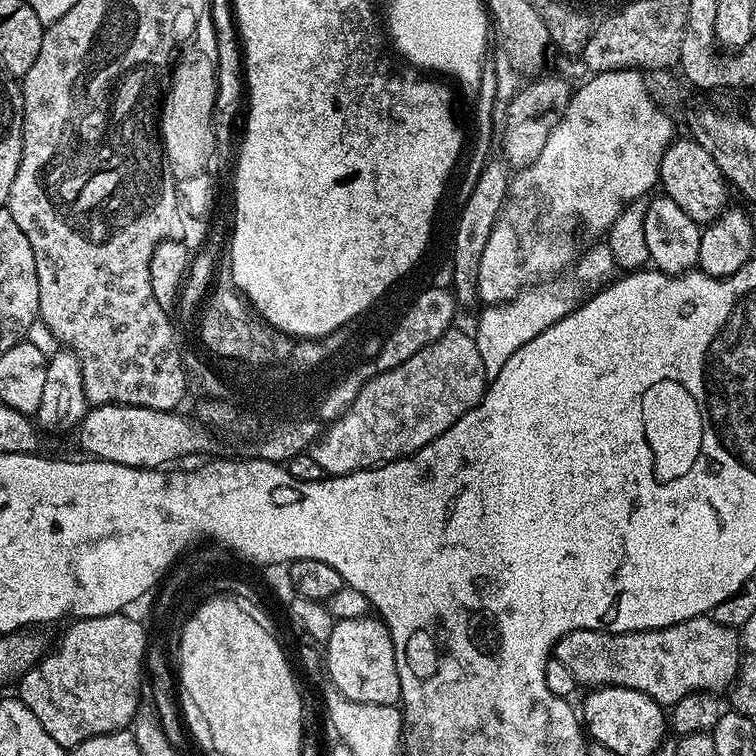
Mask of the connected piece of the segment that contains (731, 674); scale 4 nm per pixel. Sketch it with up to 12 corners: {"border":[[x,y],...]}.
{"border":[[711,615],[645,632],[574,630],[577,685],[671,706],[737,679],[742,640]]}

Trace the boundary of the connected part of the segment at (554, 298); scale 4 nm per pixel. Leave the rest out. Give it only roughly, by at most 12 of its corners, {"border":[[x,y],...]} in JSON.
{"border":[[608,242],[565,274],[483,307],[474,331],[484,373],[601,290]]}

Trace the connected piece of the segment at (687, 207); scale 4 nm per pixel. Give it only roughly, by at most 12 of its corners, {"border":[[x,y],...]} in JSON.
{"border":[[691,138],[662,154],[658,184],[701,226],[717,220],[730,188]]}

